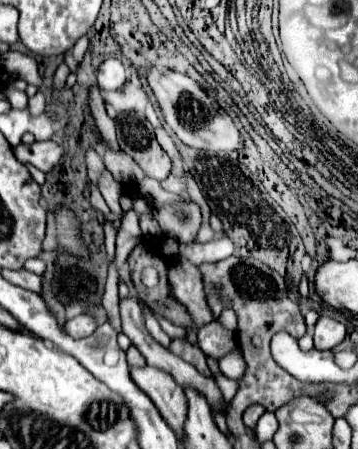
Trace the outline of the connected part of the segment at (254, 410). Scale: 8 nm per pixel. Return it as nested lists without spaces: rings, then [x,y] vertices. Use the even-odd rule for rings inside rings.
[[[251,405],[245,413],[243,413],[243,423],[245,423],[245,427],[251,427],[251,429],[255,429],[255,425],[257,425],[257,421],[259,421],[259,417],[265,413],[265,407],[263,405]]]

